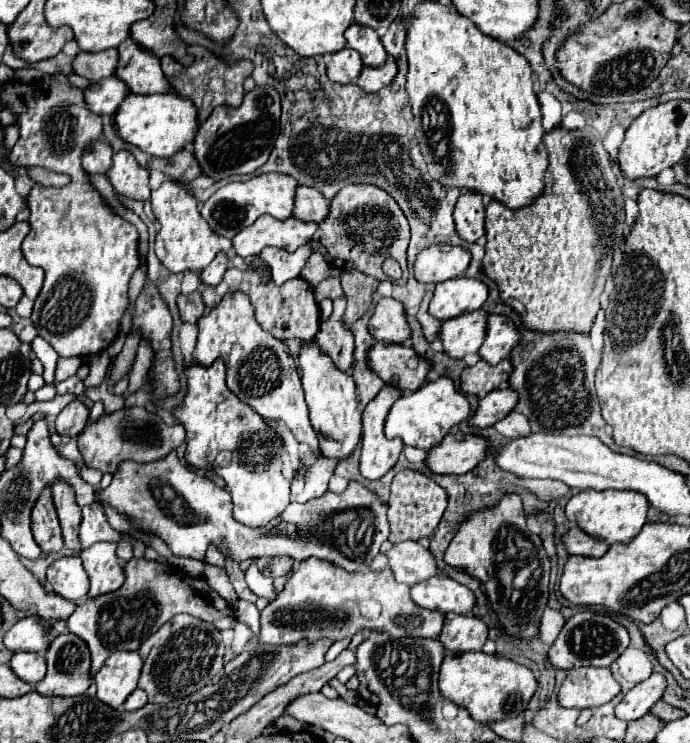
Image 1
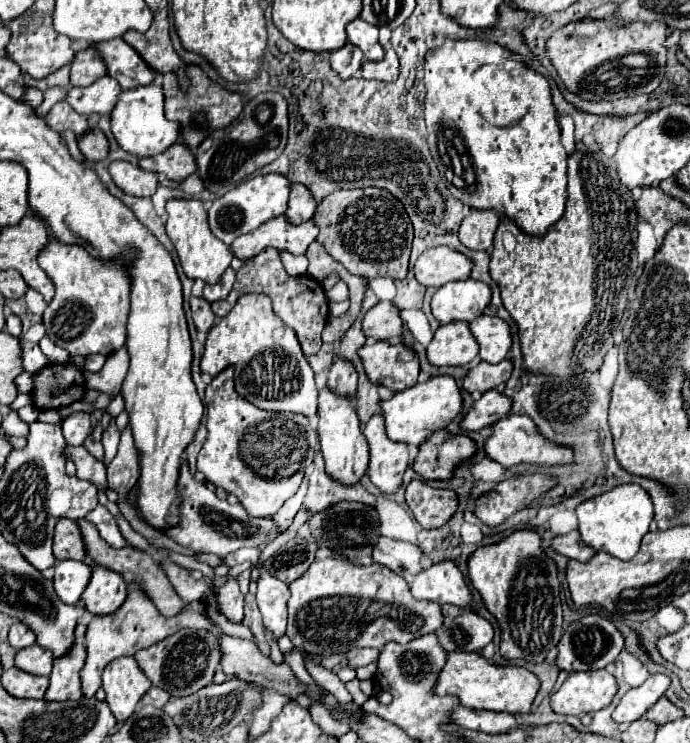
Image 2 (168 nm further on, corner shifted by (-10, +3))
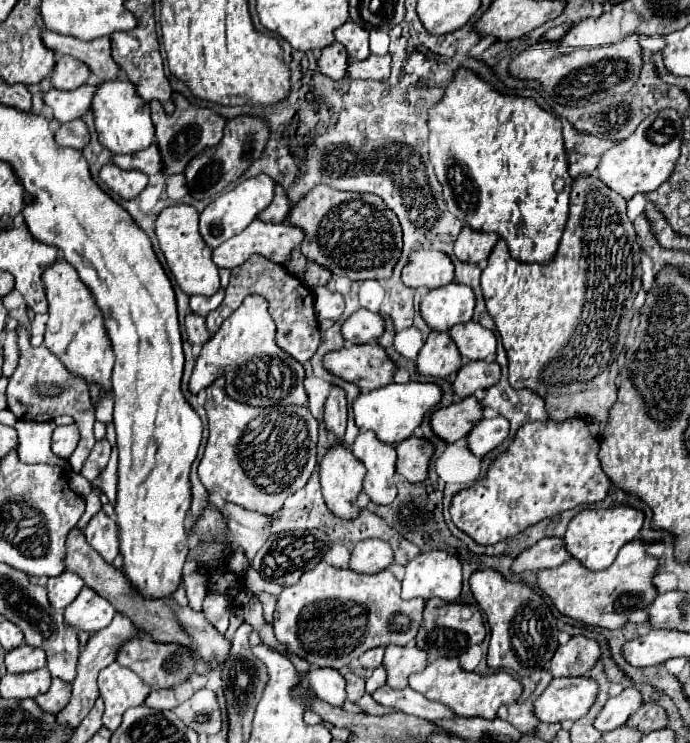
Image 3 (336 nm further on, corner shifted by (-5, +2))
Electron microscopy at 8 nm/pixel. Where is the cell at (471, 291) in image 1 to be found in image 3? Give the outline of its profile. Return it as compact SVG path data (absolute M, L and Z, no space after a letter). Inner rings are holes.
M449 283L431 289L421 299L421 317L435 331L449 331L457 323L467 323L475 309L475 293L463 283Z

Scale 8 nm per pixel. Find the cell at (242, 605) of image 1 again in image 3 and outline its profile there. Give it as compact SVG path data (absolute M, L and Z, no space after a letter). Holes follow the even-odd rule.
M315 667L301 673L301 681L311 687L311 691L331 705L343 705L345 701L345 677L331 667Z

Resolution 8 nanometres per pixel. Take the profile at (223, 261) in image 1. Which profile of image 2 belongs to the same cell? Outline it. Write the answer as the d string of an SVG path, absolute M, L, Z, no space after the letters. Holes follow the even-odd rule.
M228 268L228 270L224 272L224 276L222 276L222 280L220 280L218 284L204 286L204 294L202 294L202 298L208 300L208 302L216 302L216 300L226 298L226 296L230 294L230 290L232 290L234 276L236 276L236 272L234 272L232 268Z

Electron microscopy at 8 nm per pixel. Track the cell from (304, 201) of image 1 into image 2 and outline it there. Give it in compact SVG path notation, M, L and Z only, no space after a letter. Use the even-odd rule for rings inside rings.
M292 184L288 210L284 212L286 220L290 224L302 224L308 222L314 216L314 212L316 212L316 200L312 198L310 190L304 188L302 184Z

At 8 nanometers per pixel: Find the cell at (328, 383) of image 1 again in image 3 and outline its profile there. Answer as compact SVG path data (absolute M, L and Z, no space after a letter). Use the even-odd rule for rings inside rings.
M335 441L323 455L319 477L327 507L343 519L357 517L357 493L363 485L365 465L341 441Z

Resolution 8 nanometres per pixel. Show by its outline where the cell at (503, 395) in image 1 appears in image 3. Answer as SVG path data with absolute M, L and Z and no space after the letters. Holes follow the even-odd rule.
M467 397L459 403L437 409L431 415L431 427L441 439L445 439L447 443L455 443L461 437L467 437L469 429L473 429L481 419L481 403L475 397Z

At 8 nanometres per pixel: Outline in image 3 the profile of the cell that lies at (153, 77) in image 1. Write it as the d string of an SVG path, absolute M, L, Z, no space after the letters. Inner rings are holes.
M43 29L43 41L57 55L71 55L71 57L87 63L93 77L99 83L113 81L121 73L121 67L111 57L111 39L109 37L81 41L75 37L65 37L65 35L53 33L49 29Z

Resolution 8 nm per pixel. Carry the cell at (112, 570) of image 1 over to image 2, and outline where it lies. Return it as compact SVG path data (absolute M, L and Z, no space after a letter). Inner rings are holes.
M98 566L92 570L90 584L86 586L86 592L82 594L84 608L94 616L106 616L114 614L122 602L126 600L126 582L120 574L106 570L104 566Z

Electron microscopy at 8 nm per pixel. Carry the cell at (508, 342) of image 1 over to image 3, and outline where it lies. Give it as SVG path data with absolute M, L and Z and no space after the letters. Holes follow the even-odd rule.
M467 321L461 325L455 325L449 335L457 343L463 357L469 357L469 361L477 361L475 357L483 357L481 361L493 361L497 339L495 333L487 327L483 327L477 321Z

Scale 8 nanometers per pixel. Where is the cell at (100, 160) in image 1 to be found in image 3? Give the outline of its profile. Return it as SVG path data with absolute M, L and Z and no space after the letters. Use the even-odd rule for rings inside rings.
M81 119L79 121L71 121L71 123L63 123L61 129L55 133L55 141L61 147L71 147L71 149L81 151L89 143L87 125Z

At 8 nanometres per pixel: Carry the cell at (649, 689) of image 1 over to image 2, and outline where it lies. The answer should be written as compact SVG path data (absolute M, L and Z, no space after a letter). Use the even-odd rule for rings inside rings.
M654 674L650 676L642 686L636 686L632 690L628 690L620 704L614 710L614 720L620 722L634 722L640 716L644 716L644 712L654 706L658 702L658 698L666 692L666 688L670 686L670 678L664 674Z

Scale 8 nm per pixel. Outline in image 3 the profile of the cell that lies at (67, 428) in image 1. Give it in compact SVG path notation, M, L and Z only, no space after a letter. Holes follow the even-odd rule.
M71 423L67 427L55 427L53 445L51 445L55 455L69 459L69 455L75 451L77 443L79 443L79 429L75 423Z

